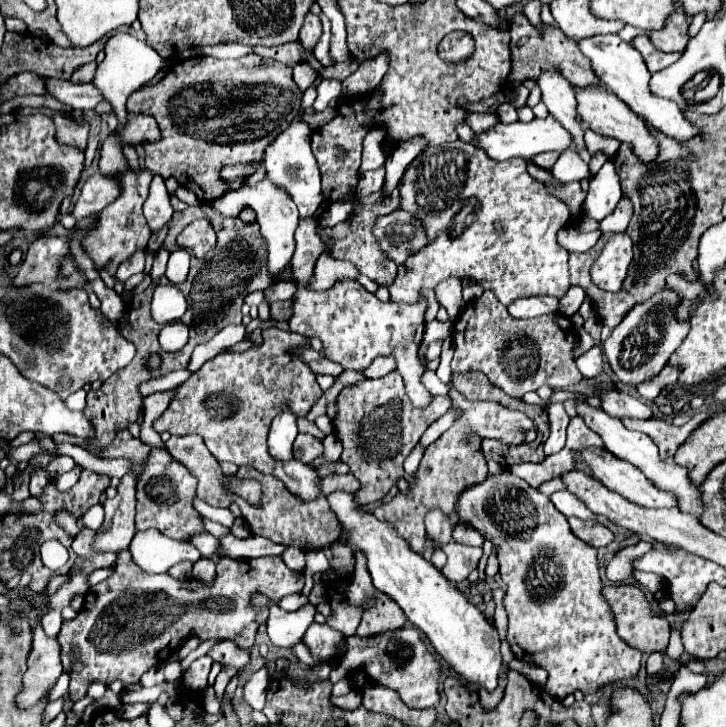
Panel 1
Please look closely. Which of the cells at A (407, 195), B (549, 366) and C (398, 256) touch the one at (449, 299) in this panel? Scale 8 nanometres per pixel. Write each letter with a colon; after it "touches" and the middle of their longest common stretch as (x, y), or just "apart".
A: touches (447, 278)
B: touches (459, 313)
C: apart

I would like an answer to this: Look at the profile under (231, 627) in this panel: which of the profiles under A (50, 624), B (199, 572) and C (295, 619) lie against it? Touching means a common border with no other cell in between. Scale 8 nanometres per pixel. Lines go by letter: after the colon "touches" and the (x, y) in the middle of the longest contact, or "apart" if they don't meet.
A: touches (59, 629)
B: touches (205, 585)
C: touches (261, 608)

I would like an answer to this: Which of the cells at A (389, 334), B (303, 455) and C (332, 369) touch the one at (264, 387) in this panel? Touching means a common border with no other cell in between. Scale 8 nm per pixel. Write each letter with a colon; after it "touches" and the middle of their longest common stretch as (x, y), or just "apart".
A: touches (300, 333)
B: touches (300, 461)
C: touches (305, 360)

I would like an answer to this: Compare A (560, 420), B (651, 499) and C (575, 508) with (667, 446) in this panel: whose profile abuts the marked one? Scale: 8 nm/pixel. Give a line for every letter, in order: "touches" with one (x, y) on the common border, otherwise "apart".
A: apart
B: apart
C: apart

